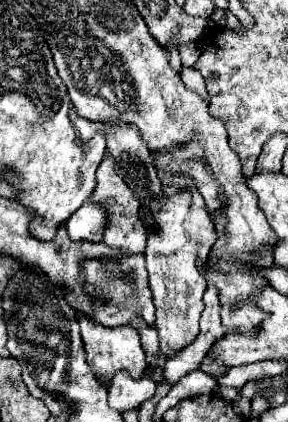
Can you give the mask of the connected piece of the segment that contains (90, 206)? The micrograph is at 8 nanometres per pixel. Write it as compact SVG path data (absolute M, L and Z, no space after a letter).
M85 202L65 224L67 234L73 242L101 242L105 228L105 208L99 202Z

